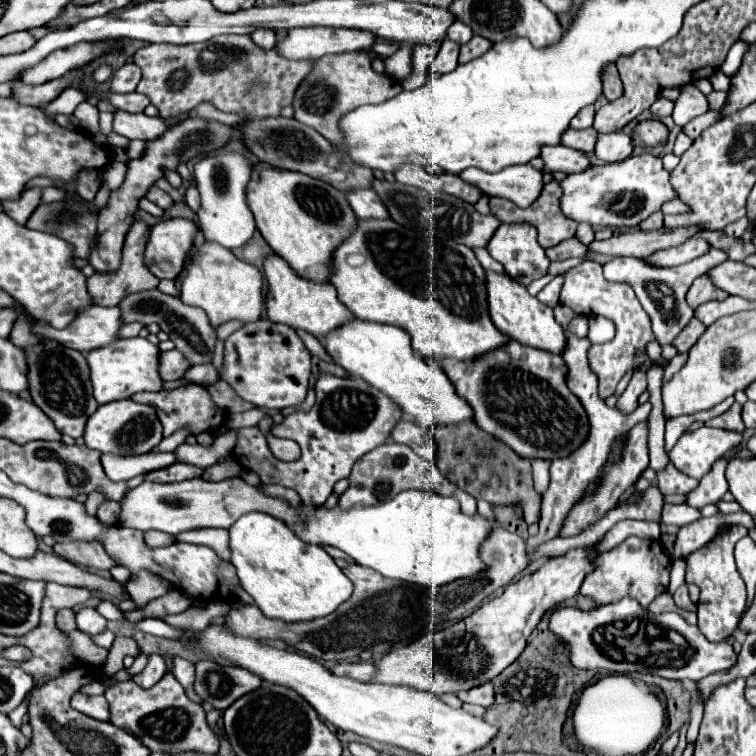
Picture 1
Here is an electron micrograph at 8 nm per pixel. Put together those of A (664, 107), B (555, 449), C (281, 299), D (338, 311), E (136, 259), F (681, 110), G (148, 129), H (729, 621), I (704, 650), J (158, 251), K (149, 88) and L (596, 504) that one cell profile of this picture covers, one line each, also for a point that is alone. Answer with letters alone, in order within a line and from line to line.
A
B
C D
E
F
G
H
I
J
K
L

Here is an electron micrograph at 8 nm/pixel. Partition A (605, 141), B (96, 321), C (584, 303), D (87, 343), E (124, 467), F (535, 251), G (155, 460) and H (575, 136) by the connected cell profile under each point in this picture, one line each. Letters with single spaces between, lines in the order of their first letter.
A
B D
C
E G
F
H

